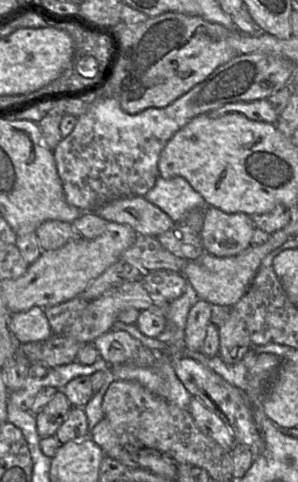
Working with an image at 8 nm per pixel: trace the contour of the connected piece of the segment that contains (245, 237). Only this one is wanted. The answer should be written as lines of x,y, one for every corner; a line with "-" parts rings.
207,207
200,237
206,253
230,257
251,246
254,229
251,217
246,214
225,213
215,207

